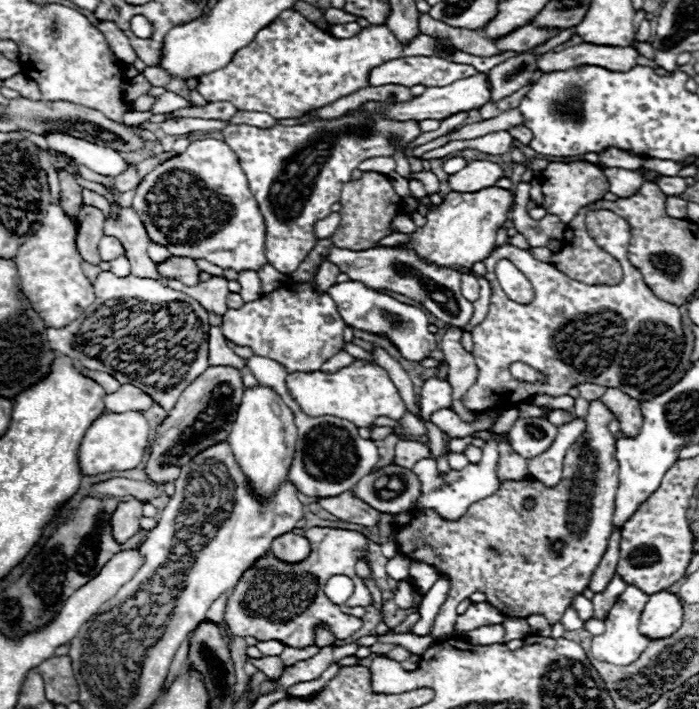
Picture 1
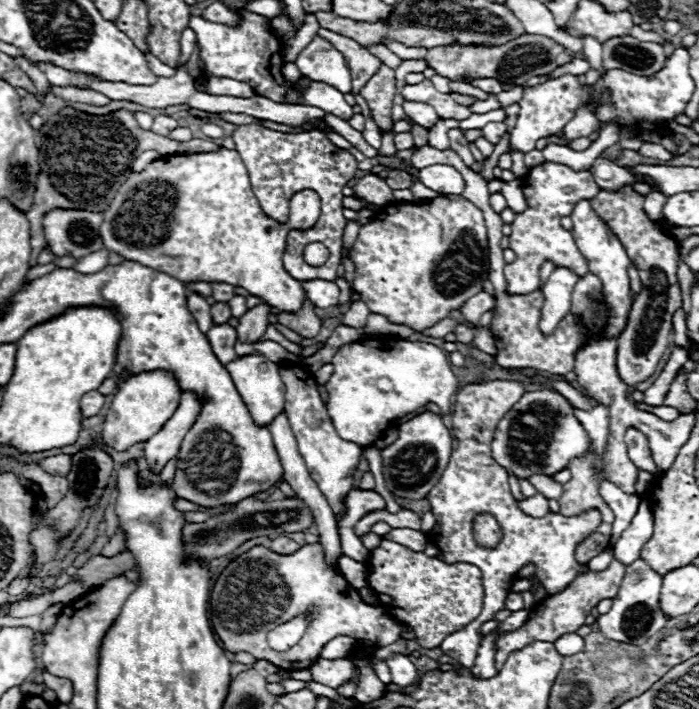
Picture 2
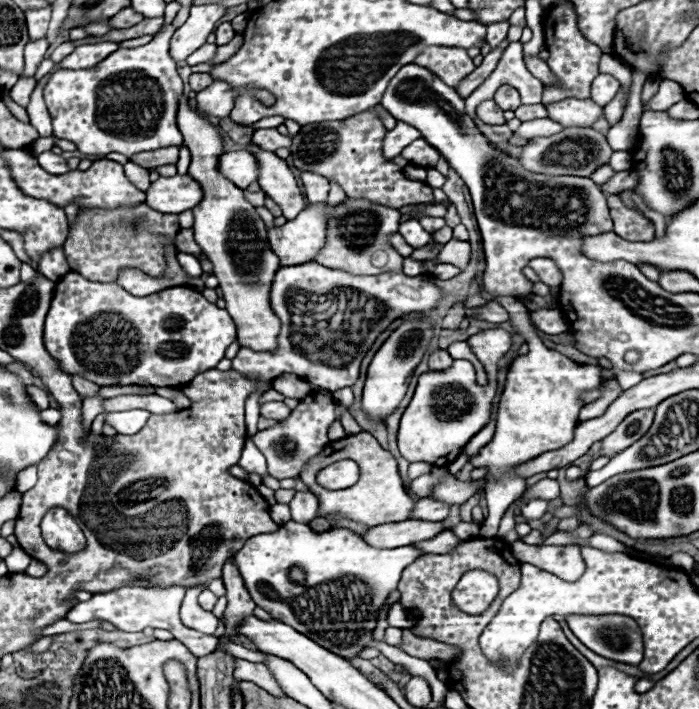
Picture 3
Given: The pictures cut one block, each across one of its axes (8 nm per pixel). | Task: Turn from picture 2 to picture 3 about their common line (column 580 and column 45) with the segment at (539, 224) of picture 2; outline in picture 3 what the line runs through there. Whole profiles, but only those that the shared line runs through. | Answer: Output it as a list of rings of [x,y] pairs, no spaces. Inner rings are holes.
[[[6,150],[4,158],[8,160],[8,166],[12,170],[12,176],[18,184],[18,188],[32,196],[48,200],[60,208],[64,208],[70,202],[78,202],[80,208],[120,208],[120,206],[136,206],[144,202],[144,192],[138,190],[126,176],[120,164],[112,160],[96,160],[88,170],[70,170],[66,174],[48,174],[40,168],[38,160],[24,150]],[[56,248],[56,250],[46,252],[46,254],[42,256],[42,260],[40,260],[40,268],[42,268],[42,270],[38,270],[38,272],[44,274],[44,276],[46,276],[48,280],[52,280],[52,282],[58,282],[58,280],[70,270],[62,248]]]

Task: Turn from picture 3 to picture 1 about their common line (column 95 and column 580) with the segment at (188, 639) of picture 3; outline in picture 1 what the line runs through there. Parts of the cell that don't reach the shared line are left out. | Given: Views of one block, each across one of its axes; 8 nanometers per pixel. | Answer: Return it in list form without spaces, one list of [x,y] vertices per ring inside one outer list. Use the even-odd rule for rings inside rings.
[[[576,596],[574,600],[572,600],[572,604],[574,604],[574,608],[576,608],[576,612],[578,612],[578,616],[580,616],[580,620],[590,620],[592,618],[592,614],[594,614],[594,606],[592,606],[592,602],[586,598],[586,596]]]

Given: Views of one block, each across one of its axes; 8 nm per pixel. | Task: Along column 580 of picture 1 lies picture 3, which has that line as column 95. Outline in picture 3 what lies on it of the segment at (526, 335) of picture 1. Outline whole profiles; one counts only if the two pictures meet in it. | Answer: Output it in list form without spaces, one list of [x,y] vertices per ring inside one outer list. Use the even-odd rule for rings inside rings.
[[[74,270],[64,274],[56,284],[50,312],[46,316],[44,346],[54,356],[62,370],[78,374],[98,386],[184,386],[204,370],[216,368],[224,358],[226,348],[236,340],[236,326],[224,308],[208,302],[200,292],[178,286],[160,292],[136,297],[118,284],[88,282]]]

